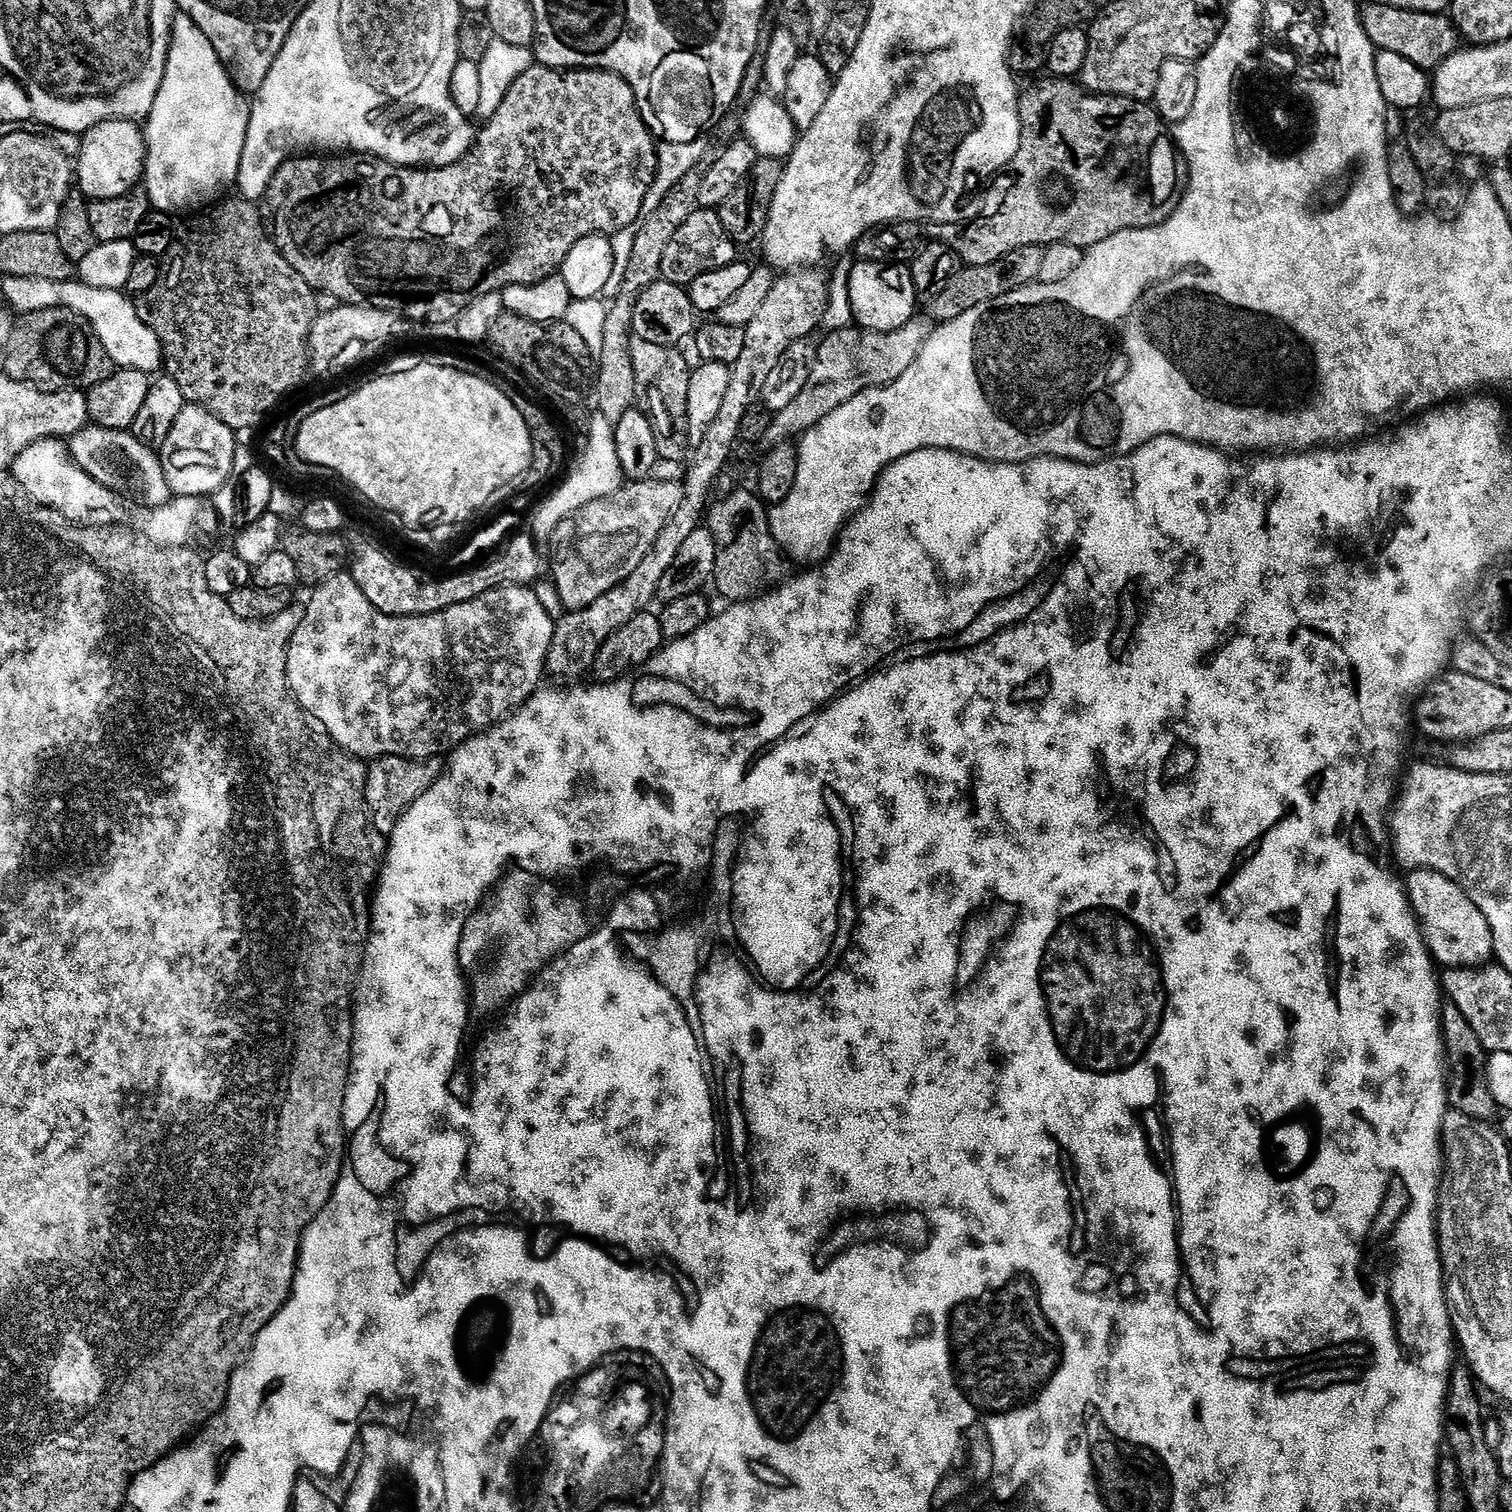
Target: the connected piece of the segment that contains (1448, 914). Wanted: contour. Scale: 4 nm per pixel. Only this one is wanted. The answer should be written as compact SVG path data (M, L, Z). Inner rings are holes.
M1429 868L1413 869L1408 876L1406 888L1409 900L1413 904L1418 896L1418 903L1414 905L1414 910L1417 919L1421 922L1425 943L1430 945L1435 959L1441 965L1448 966L1453 963L1452 952L1457 952L1460 955L1459 963L1461 965L1487 965L1493 959L1497 949L1496 939L1490 922L1486 922L1486 914L1482 914L1482 910L1478 910L1478 906L1470 898L1470 894L1466 894L1466 890L1462 890L1462 886L1458 886L1458 882Z

